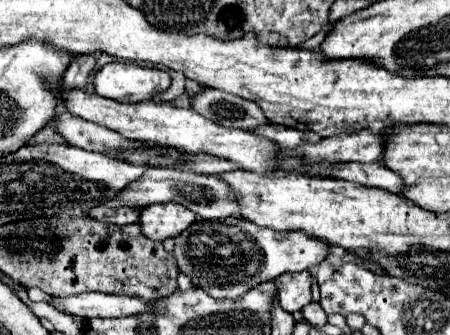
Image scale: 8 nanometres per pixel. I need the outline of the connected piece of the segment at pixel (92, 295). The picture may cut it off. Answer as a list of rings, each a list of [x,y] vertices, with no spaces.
[[[82,292],[68,298],[58,296],[50,302],[50,306],[80,318],[120,318],[120,316],[150,312],[144,298],[116,296],[116,294],[102,294],[102,292]]]

